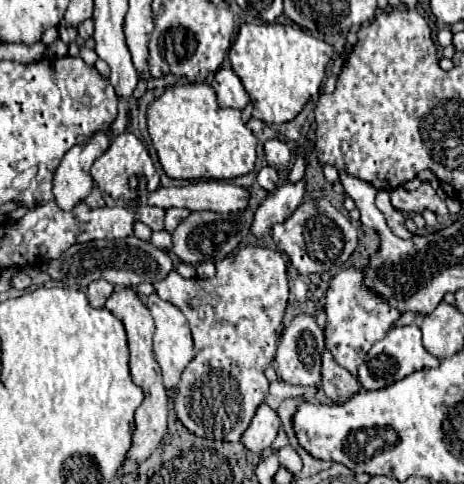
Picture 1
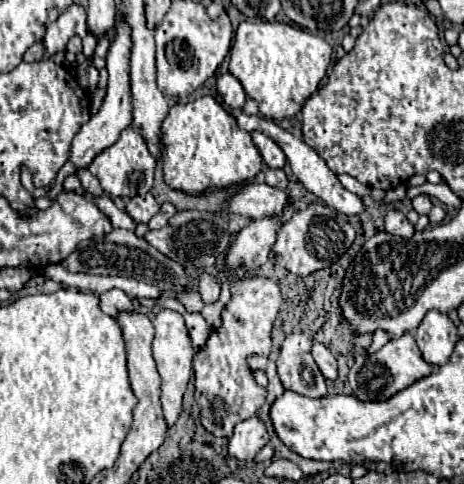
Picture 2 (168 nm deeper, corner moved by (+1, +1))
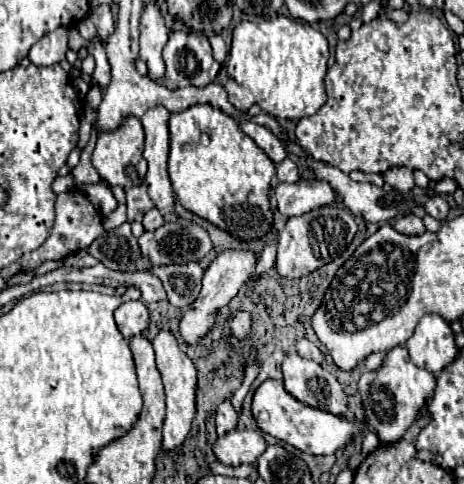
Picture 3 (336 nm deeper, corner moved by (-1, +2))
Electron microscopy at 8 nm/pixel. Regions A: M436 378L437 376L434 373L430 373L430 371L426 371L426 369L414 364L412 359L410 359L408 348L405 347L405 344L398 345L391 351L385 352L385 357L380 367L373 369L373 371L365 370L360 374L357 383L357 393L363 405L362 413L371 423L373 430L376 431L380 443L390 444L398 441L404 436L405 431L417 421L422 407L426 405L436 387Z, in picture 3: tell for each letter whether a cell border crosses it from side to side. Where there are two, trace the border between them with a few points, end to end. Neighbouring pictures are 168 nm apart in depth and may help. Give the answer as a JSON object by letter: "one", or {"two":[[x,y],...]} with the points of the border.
{"A":"one"}

